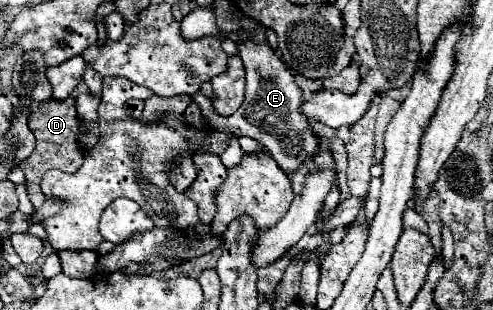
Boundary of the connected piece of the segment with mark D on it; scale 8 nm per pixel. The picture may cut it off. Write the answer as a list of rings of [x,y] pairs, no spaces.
[[[71,96],[65,98],[65,100],[45,102],[39,110],[35,110],[29,116],[29,128],[33,130],[33,134],[37,138],[37,146],[35,146],[33,154],[27,160],[23,160],[19,166],[25,172],[25,178],[27,178],[25,186],[27,186],[27,192],[29,192],[29,200],[33,202],[35,208],[41,208],[41,202],[43,202],[39,182],[41,182],[41,176],[47,170],[57,168],[57,170],[63,170],[63,172],[77,172],[81,168],[83,158],[85,158],[85,150],[77,142],[79,124],[81,124],[81,120],[75,112],[75,100]]]

